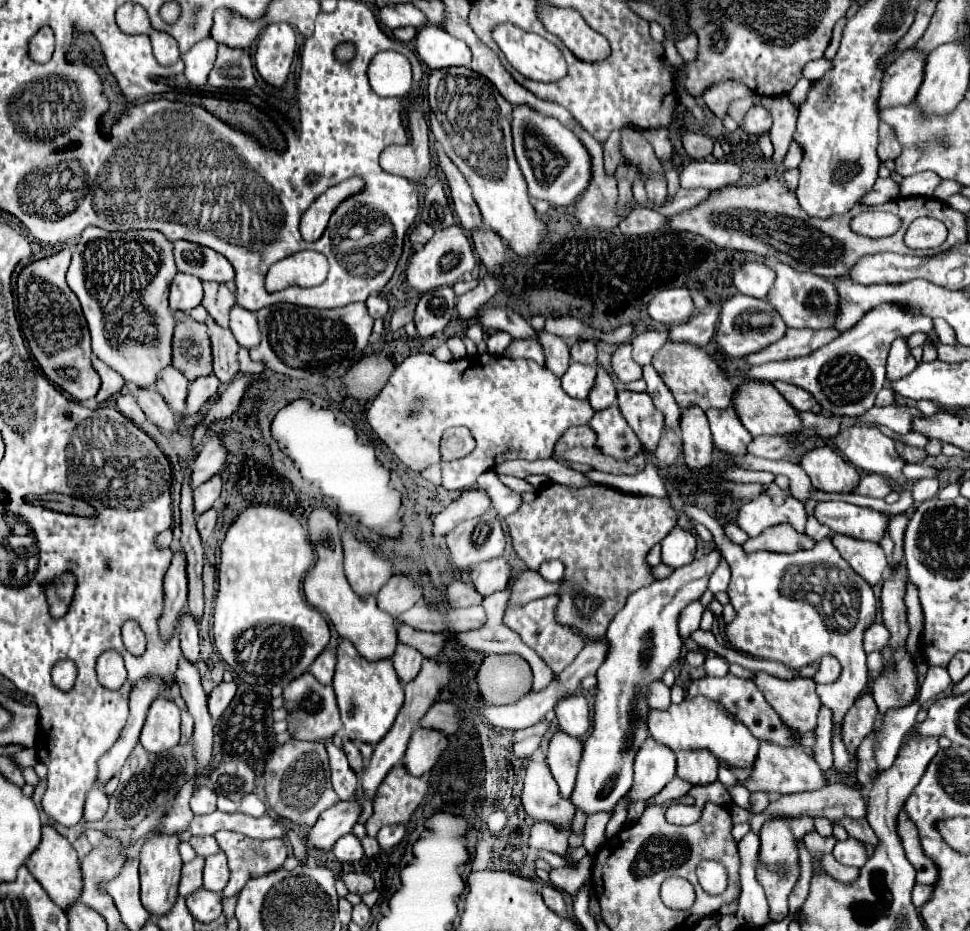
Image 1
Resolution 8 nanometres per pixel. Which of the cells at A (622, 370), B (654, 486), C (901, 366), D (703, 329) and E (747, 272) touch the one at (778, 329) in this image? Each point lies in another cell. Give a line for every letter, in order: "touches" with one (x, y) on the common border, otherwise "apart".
A: apart
B: apart
C: apart
D: touches (718, 321)
E: touches (751, 295)

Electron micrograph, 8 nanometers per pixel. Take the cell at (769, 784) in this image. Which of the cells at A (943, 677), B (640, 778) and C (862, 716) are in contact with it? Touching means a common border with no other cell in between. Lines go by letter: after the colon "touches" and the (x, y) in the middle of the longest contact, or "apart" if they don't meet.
A: apart
B: apart
C: apart

